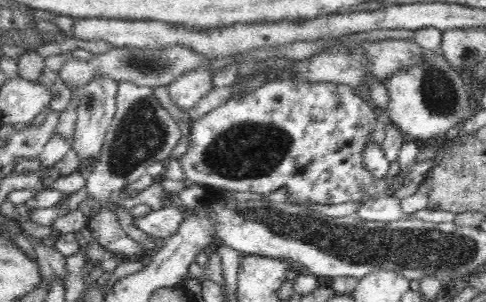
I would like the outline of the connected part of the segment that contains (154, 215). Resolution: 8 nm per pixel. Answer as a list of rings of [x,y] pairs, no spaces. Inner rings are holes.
[[[162,206],[161,209],[152,210],[144,216],[134,218],[133,221],[142,232],[147,232],[161,241],[172,236],[185,218],[185,212],[180,209]]]

